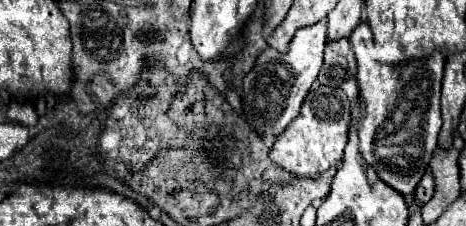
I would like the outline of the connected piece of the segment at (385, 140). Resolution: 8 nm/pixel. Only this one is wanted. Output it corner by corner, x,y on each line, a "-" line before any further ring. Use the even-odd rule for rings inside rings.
359,24
351,34
351,44
357,56
357,86
359,102
365,106
365,118
359,120
359,152
365,162
375,168
377,176
409,200
429,168
429,160
437,148
437,136
441,130
441,78
443,78
443,54
435,52
425,62
413,62
407,66
389,66
367,58
361,38
371,36
367,24

